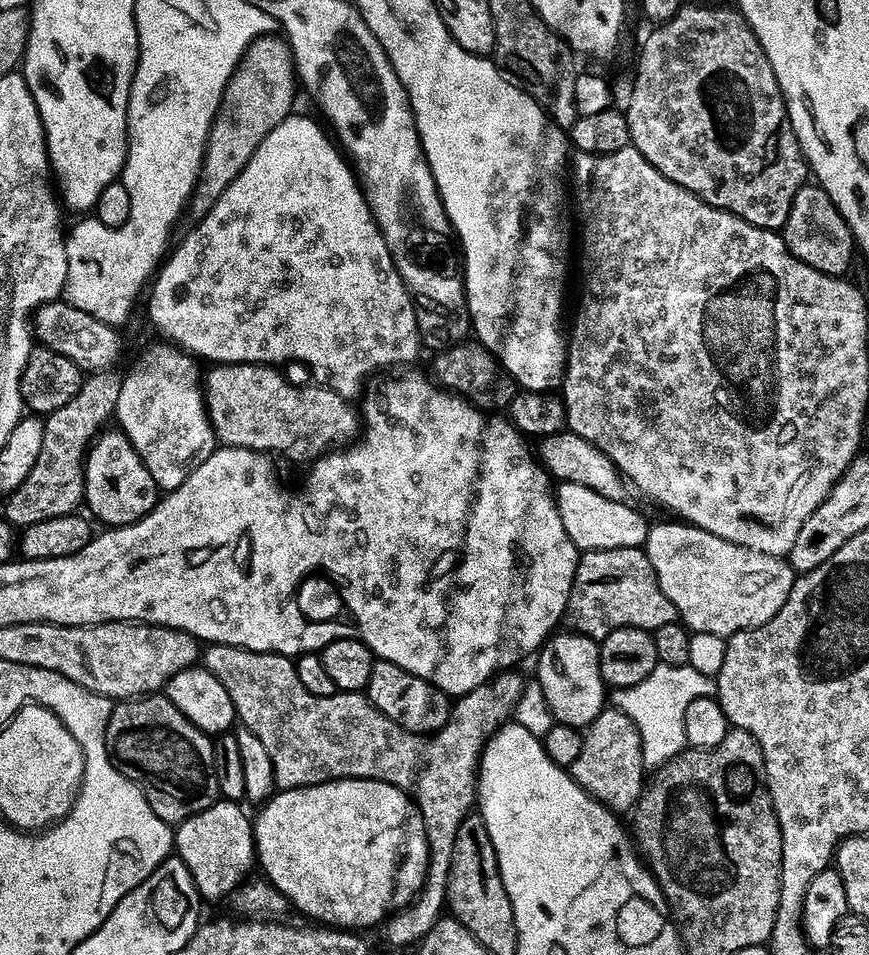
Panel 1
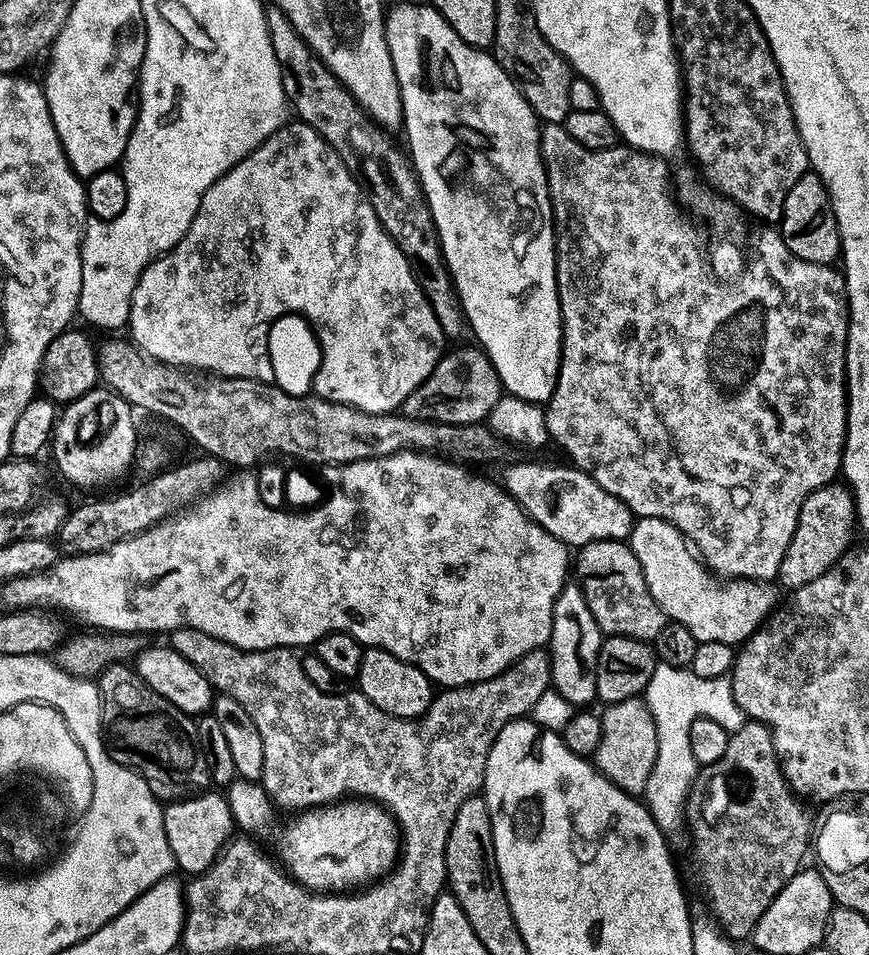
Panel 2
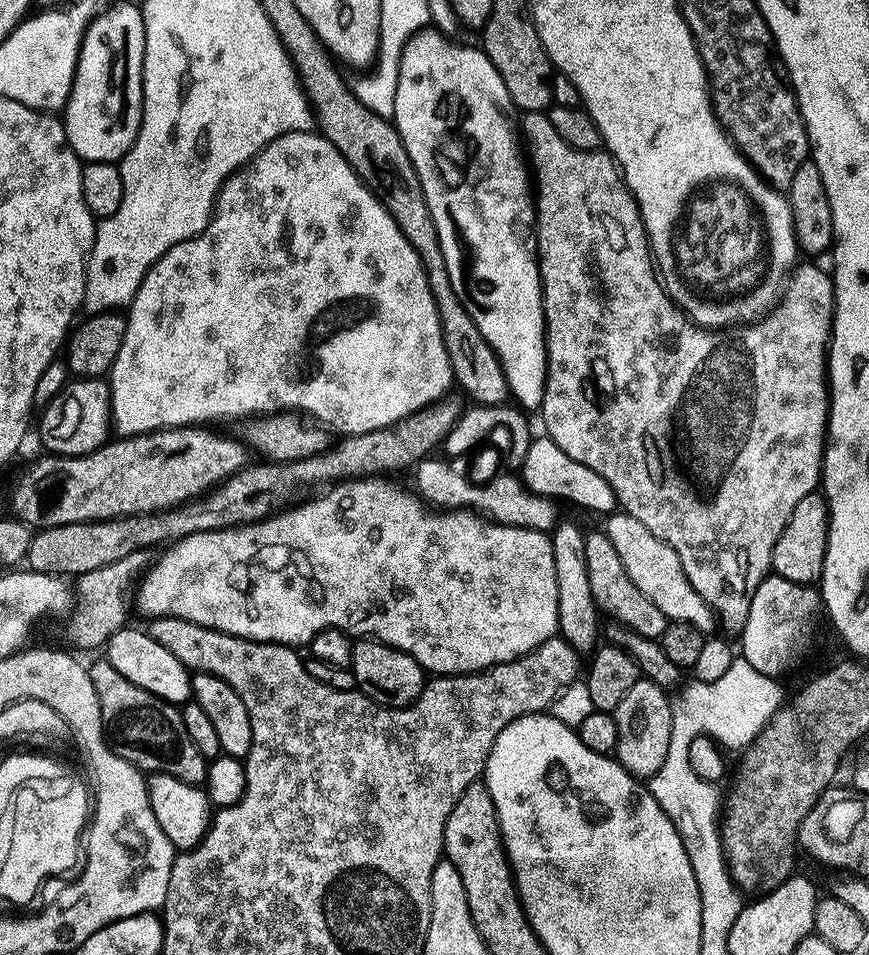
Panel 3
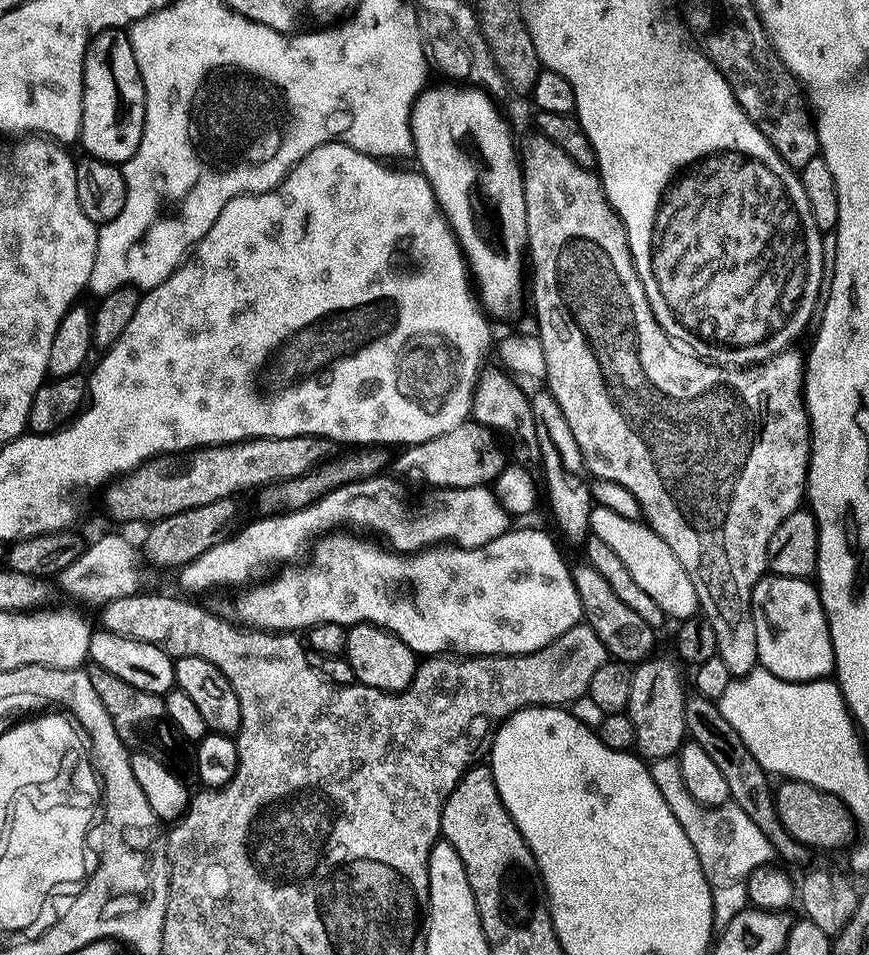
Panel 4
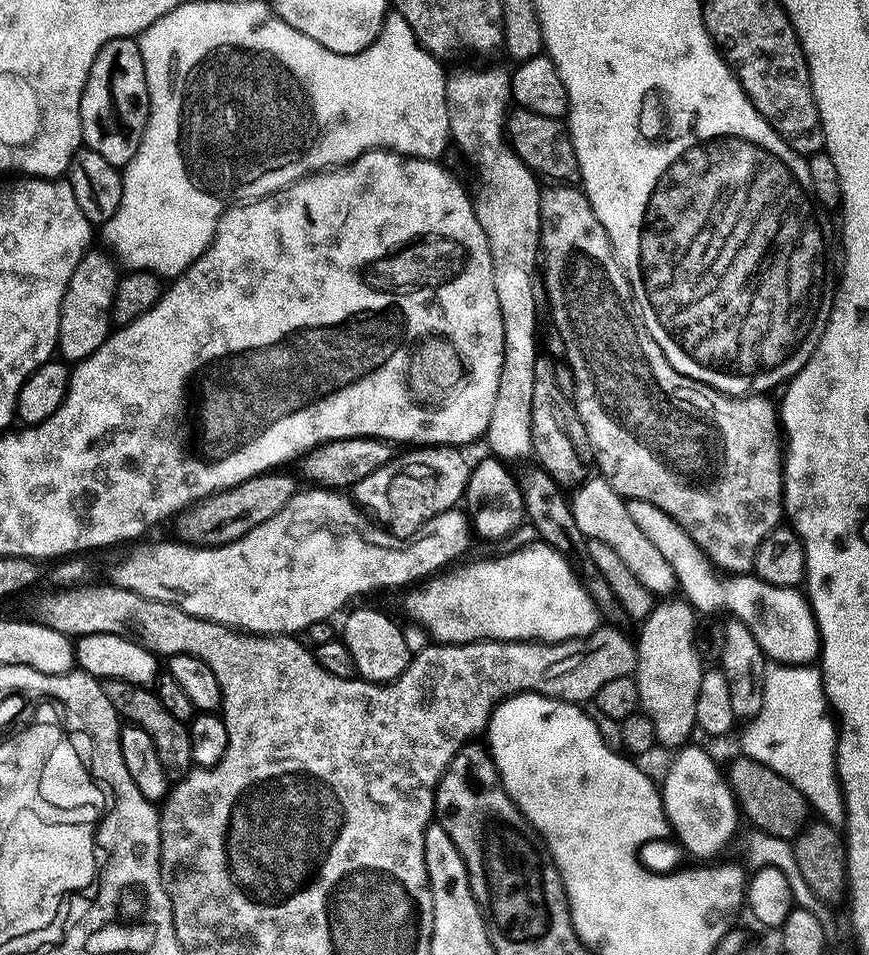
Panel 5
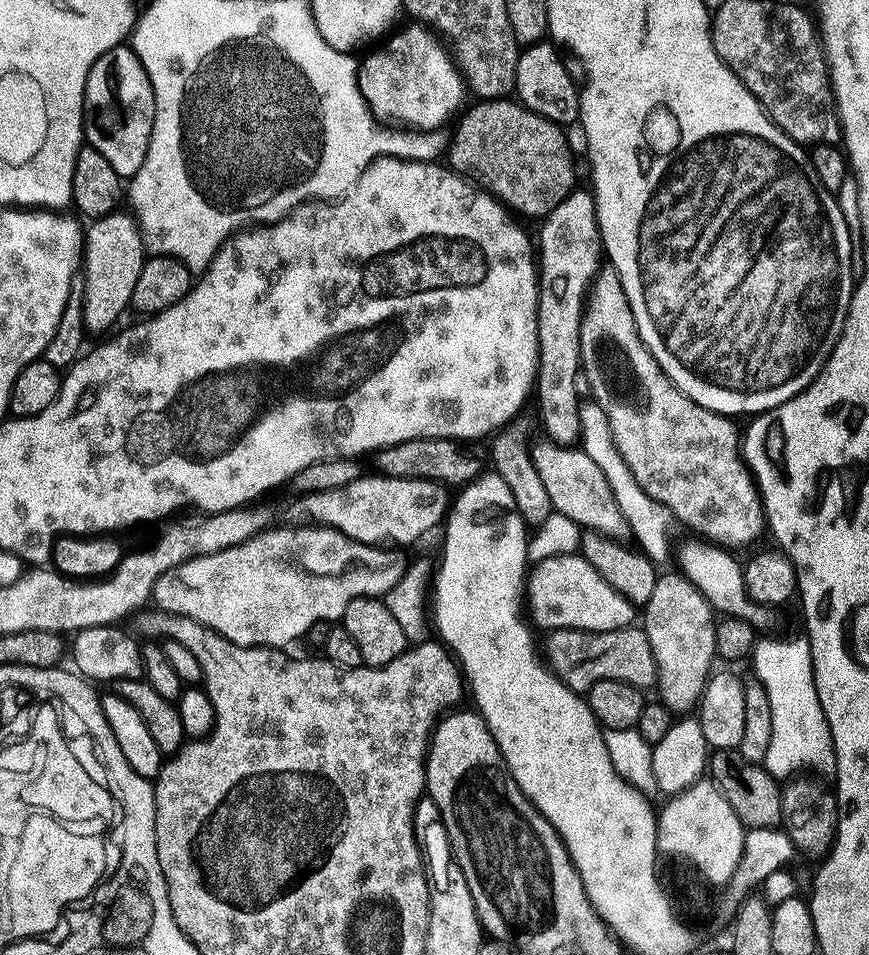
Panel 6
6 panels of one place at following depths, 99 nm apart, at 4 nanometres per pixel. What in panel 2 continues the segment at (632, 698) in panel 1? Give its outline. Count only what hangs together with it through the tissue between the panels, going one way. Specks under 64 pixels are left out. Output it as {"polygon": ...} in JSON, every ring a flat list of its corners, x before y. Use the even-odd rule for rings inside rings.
{"polygon":[[664,664,657,665,644,701,658,726,659,756,642,798,655,818,655,824,669,840,669,847,680,854,690,846,687,806,691,791,700,776,700,765,694,758,690,745,691,727,697,720,708,717,731,734,744,728,748,719,734,698,733,684,729,677,706,679,691,669]]}

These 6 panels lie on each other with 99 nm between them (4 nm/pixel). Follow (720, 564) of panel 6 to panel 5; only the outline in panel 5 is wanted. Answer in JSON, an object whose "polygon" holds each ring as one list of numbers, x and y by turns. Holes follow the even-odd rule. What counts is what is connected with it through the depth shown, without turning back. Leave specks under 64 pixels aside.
{"polygon":[[630,500,626,505,635,526,661,551,662,558,669,562,681,595,697,613,729,612,733,621,744,624,752,631,754,638,758,638,758,646,762,646,769,661,812,666,821,659,816,615,807,597,799,589,770,586,754,574,724,577,693,537,668,513,642,500]]}

